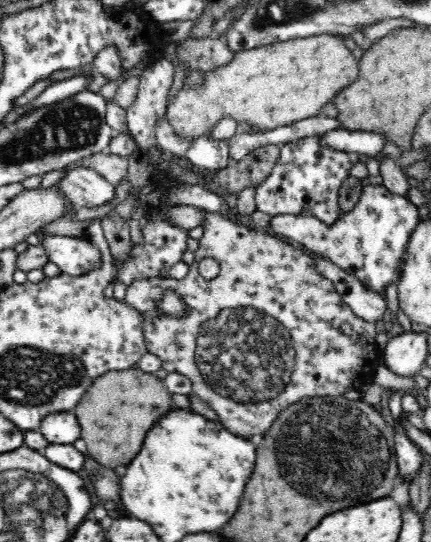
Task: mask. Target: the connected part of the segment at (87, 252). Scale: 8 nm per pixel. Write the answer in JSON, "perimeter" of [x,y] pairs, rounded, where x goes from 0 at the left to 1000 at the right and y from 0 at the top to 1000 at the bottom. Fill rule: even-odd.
{"perimeter":[[[104,432],[95,441],[111,482],[135,489],[146,504],[183,511],[234,493],[234,469],[211,445],[186,439],[146,437],[146,434]]]}

